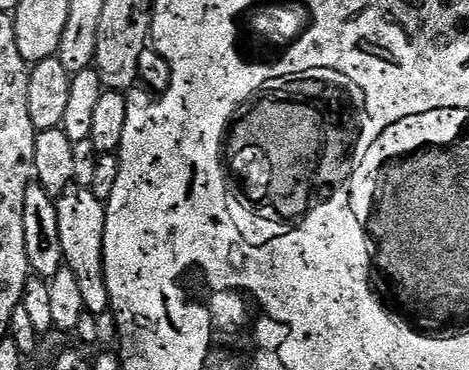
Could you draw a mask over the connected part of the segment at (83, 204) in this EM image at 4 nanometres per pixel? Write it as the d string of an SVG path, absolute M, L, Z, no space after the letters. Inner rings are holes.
M81 189L65 207L60 210L62 247L65 252L64 260L68 268L73 268L77 277L85 280L87 290L79 295L84 302L84 308L90 314L104 313L109 306L109 289L105 286L105 261L101 256L105 253L105 238L107 231L101 228L101 221L110 224L111 213L105 210L105 205L89 189Z

